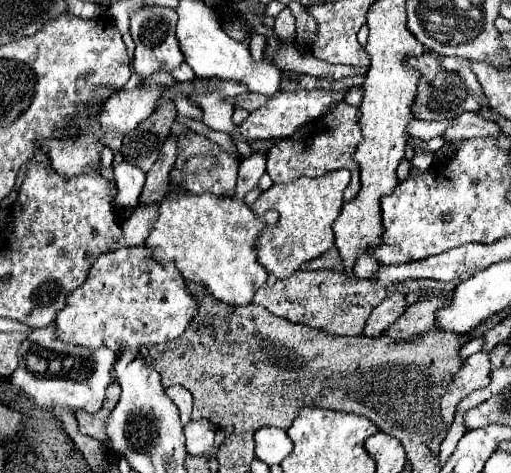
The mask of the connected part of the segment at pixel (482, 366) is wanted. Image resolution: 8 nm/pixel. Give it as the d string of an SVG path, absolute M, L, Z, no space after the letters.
M474 353L472 357L468 357L462 365L462 369L454 375L454 379L450 381L446 395L442 397L440 403L440 413L442 413L442 431L438 435L438 439L430 441L430 451L434 451L434 455L438 455L442 441L446 439L446 433L454 421L454 411L456 405L470 395L476 389L482 389L490 383L490 357L488 353Z

